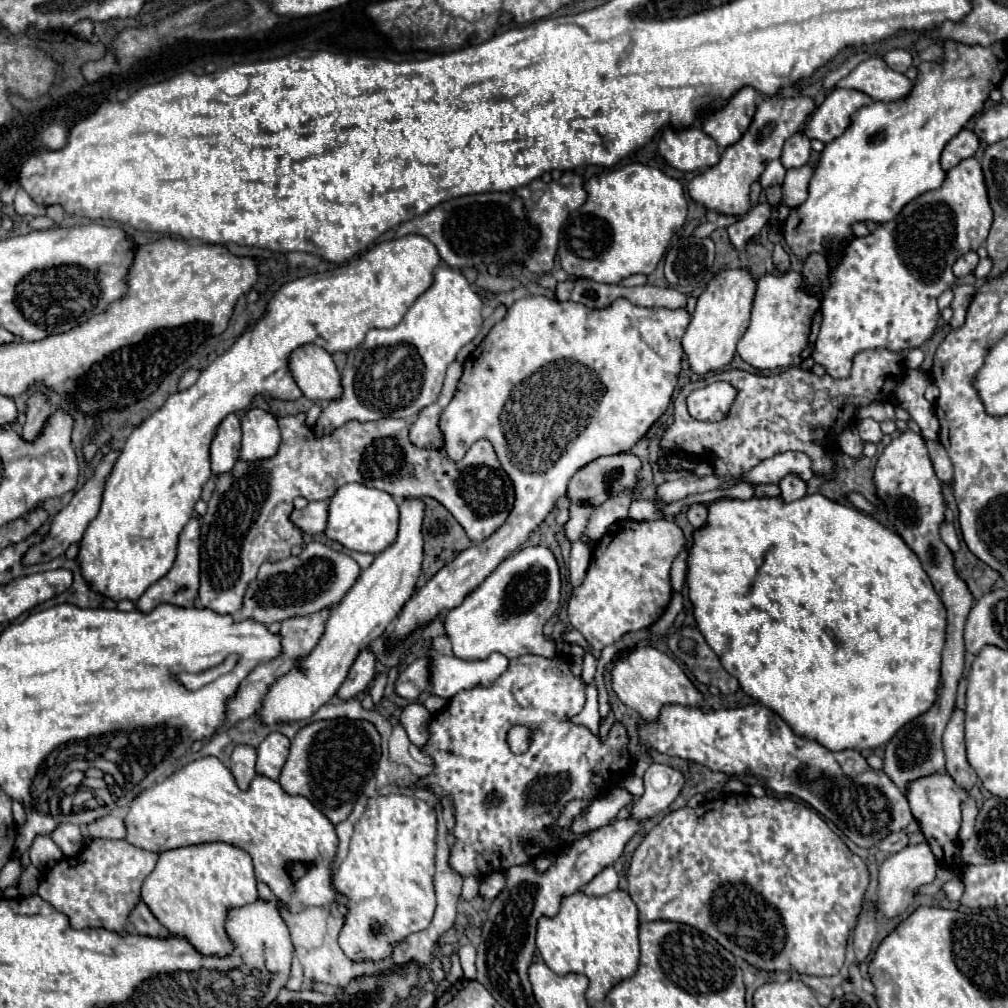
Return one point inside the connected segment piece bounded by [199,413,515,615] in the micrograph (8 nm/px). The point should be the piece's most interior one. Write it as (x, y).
(248, 523)

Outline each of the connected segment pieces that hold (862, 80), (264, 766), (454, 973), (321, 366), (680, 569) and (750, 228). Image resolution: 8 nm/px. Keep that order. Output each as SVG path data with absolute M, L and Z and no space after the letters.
M869 57L861 61L836 88L855 89L867 93L873 101L895 101L905 97L913 87L903 73L893 71L881 57Z
M279 731L269 733L257 747L257 773L277 781L287 755L289 755L289 739Z
M457 953L452 954L450 959L452 966L446 979L453 984L463 978L463 970Z
M309 343L301 345L289 355L287 367L307 399L331 401L341 395L339 371L325 349Z
M683 551L675 561L673 561L673 567L671 567L671 587L673 587L673 593L681 593L683 591L683 585L685 585L685 557L687 557L687 551Z
M768 203L757 204L742 216L739 221L727 227L729 239L735 247L743 247L753 235L757 235L769 222L771 206Z

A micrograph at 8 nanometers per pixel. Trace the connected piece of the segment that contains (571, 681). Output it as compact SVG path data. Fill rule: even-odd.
M523 655L523 657L517 657L517 659L511 659L509 663L509 669L489 687L489 689L483 689L483 687L475 687L475 689L469 689L469 691L461 691L457 693L453 699L449 699L447 707L441 709L439 713L433 715L433 721L429 723L429 741L421 747L421 751L425 755L429 755L433 759L433 771L425 777L421 777L417 781L417 787L425 787L425 789L431 789L435 793L435 797L441 801L445 797L451 797L453 799L453 805L455 805L455 827L451 829L451 835L453 835L453 845L451 845L451 855L449 855L449 865L451 869L461 875L461 877L489 877L491 873L507 873L509 867L513 865L527 865L531 863L535 857L539 857L541 853L549 851L553 855L559 855L561 853L561 847L563 845L569 845L581 837L587 837L589 833L585 835L577 835L571 831L571 827L559 827L557 825L557 819L565 807L565 803L573 801L573 799L589 799L589 797L595 797L597 795L597 787L593 783L593 775L601 775L603 783L601 787L603 789L609 789L613 785L617 785L631 769L633 765L633 755L629 751L629 733L627 733L627 727L623 723L615 723L607 737L603 739L601 735L593 735L589 729L581 725L573 725L571 717L577 715L585 704L585 681L577 675L573 675L571 671L571 659L569 657L563 657L563 655L555 655L551 659L547 657L541 657L541 655ZM515 725L523 725L527 727L533 735L531 735L531 745L525 753L521 755L515 755L511 749L509 749L509 743L507 743L507 733L511 727ZM495 793L497 797L501 797L501 803L499 805L491 805L489 803L489 795Z

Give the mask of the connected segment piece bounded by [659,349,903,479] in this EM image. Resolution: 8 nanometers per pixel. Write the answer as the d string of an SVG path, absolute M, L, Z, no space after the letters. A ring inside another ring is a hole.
M891 349L859 351L853 357L853 373L851 373L849 379L833 379L829 375L817 377L813 371L807 371L807 369L801 369L801 367L789 367L783 373L769 375L769 377L753 375L753 373L739 371L739 369L721 371L721 373L709 375L705 379L699 379L695 383L691 381L681 389L681 393L673 401L675 421L673 421L671 427L665 429L665 433L659 441L659 449L665 451L667 455L679 455L681 453L683 457L693 459L693 461L709 461L715 467L715 475L723 477L723 479L739 479L743 473L747 473L749 469L759 465L763 459L773 457L777 453L803 451L805 455L809 455L815 475L819 475L823 479L833 479L835 473L837 473L837 461L835 461L837 451L831 445L835 443L835 439L839 437L839 433L843 429L847 429L855 423L857 407L865 407L865 405L875 403L875 401L893 401L893 391L897 387L897 381L901 381L901 377L903 377L901 355L897 351L891 351ZM711 381L729 381L739 389L739 397L735 399L735 403L731 407L731 419L729 421L701 423L701 421L695 421L687 411L687 405L685 405L687 395L693 389L705 387Z

